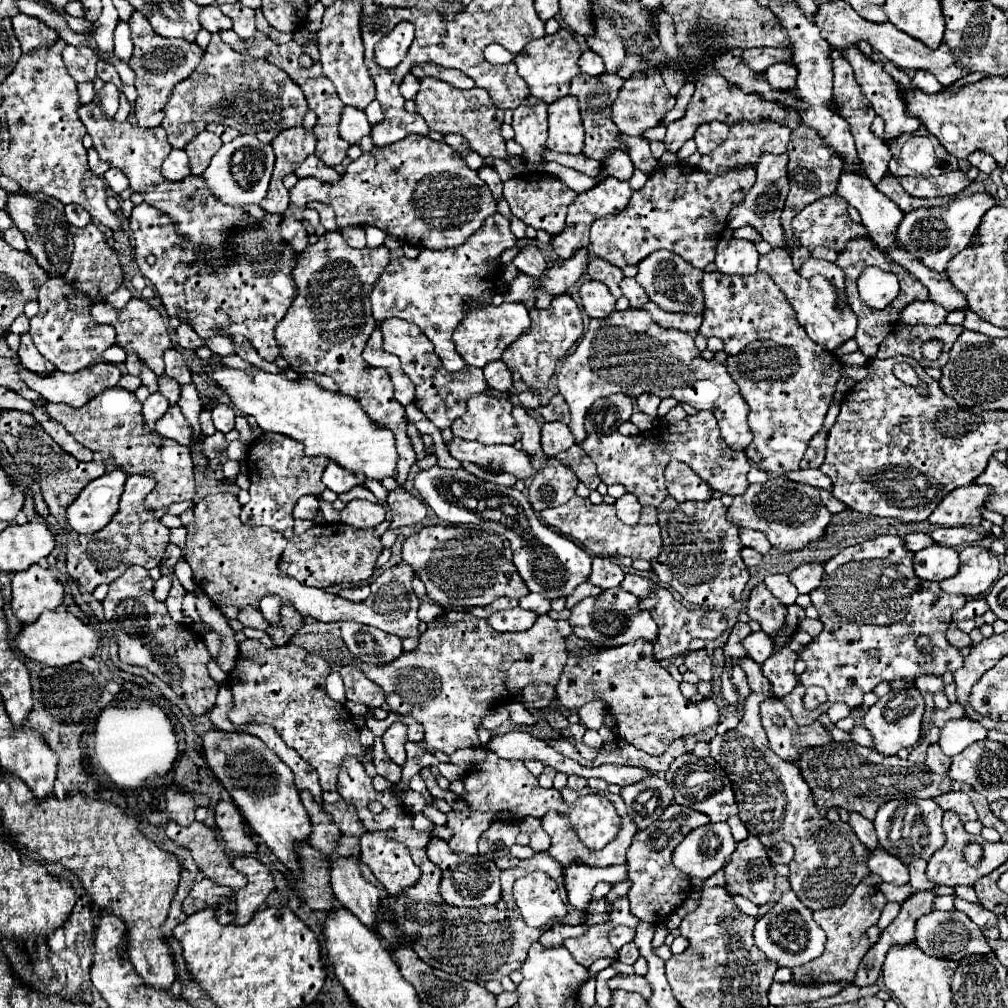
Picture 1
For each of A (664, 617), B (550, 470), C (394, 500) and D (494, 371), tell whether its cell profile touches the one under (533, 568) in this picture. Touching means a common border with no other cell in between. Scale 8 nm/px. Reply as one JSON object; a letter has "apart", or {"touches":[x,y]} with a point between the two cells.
{"A":"apart","B":{"touches":[530,504]},"C":{"touches":[425,504]},"D":"apart"}

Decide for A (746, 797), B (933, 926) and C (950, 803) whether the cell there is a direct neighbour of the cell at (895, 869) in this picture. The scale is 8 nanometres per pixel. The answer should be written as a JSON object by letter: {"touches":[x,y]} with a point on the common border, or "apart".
{"A":{"touches":[867,861]},"B":"apart","C":"apart"}

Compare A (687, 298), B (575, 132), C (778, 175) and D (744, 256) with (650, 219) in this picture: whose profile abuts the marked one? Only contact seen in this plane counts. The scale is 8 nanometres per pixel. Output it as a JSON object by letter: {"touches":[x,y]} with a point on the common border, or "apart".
{"A":{"touches":[673,252]},"B":"apart","C":{"touches":[743,197]},"D":{"touches":[715,250]}}

